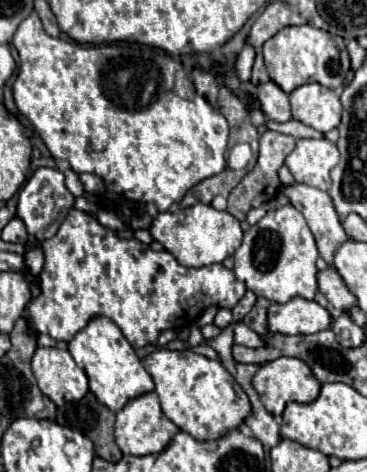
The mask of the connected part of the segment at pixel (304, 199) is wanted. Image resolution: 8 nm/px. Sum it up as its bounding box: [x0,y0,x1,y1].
[279,182,351,268]

